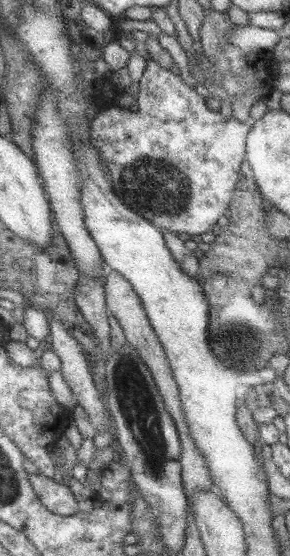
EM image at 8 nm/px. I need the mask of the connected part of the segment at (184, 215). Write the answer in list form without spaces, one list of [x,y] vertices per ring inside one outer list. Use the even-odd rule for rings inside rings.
[[[152,58],[146,60],[144,71],[138,82],[137,111],[125,112],[119,110],[117,106],[103,110],[91,123],[91,141],[98,145],[99,152],[103,154],[103,163],[107,165],[107,175],[111,177],[111,183],[115,186],[115,192],[118,194],[118,197],[122,198],[140,217],[151,221],[152,225],[157,226],[161,231],[168,229],[178,234],[187,233],[189,236],[202,235],[202,233],[212,229],[212,225],[218,221],[221,215],[228,212],[228,206],[232,201],[236,182],[241,176],[240,163],[245,159],[245,139],[251,125],[248,122],[238,121],[233,116],[226,119],[220,112],[210,111],[206,104],[204,104],[204,99],[196,94],[194,88],[190,88],[186,83],[182,82],[179,75],[177,76],[167,68],[160,66]]]

